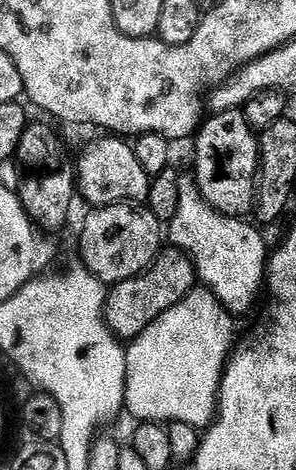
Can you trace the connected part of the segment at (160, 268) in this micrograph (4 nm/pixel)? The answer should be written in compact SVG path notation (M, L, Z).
M162 253L148 270L138 274L136 278L114 285L108 291L104 320L118 339L129 342L137 338L156 318L163 316L163 312L183 301L194 289L194 267L189 264L184 266L180 262L182 259L176 253L164 254Z

